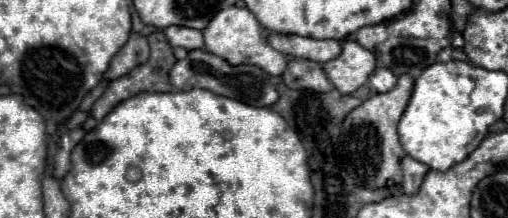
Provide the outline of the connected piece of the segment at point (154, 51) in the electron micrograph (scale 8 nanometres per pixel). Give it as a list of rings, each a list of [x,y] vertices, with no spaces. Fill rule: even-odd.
[[[153,32],[149,36],[149,44],[151,44],[151,58],[145,64],[133,68],[129,74],[117,78],[117,80],[111,80],[109,88],[105,90],[105,94],[93,104],[91,116],[95,120],[103,120],[111,112],[111,108],[115,108],[119,102],[123,102],[123,100],[127,100],[127,98],[131,98],[131,96],[135,96],[139,92],[171,92],[173,90],[173,86],[169,82],[169,70],[177,62],[175,56],[173,56],[173,50],[169,48],[167,40],[163,40],[163,32]]]

